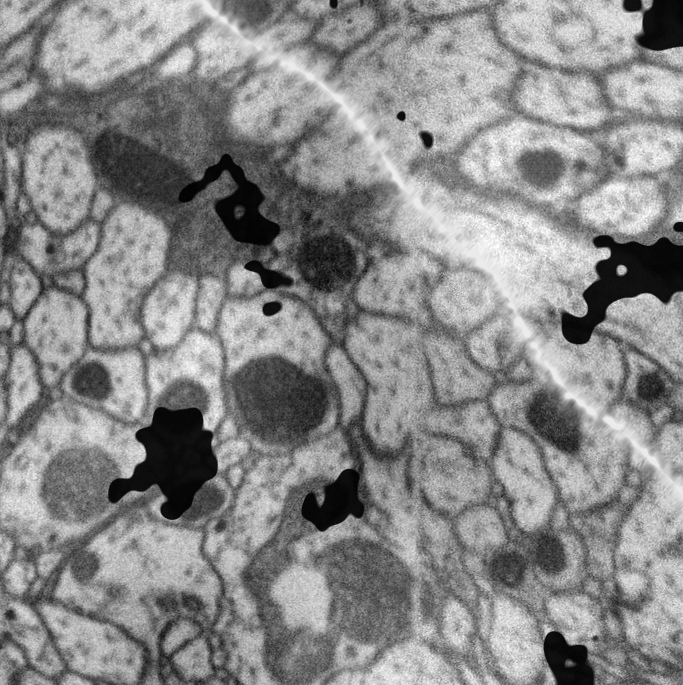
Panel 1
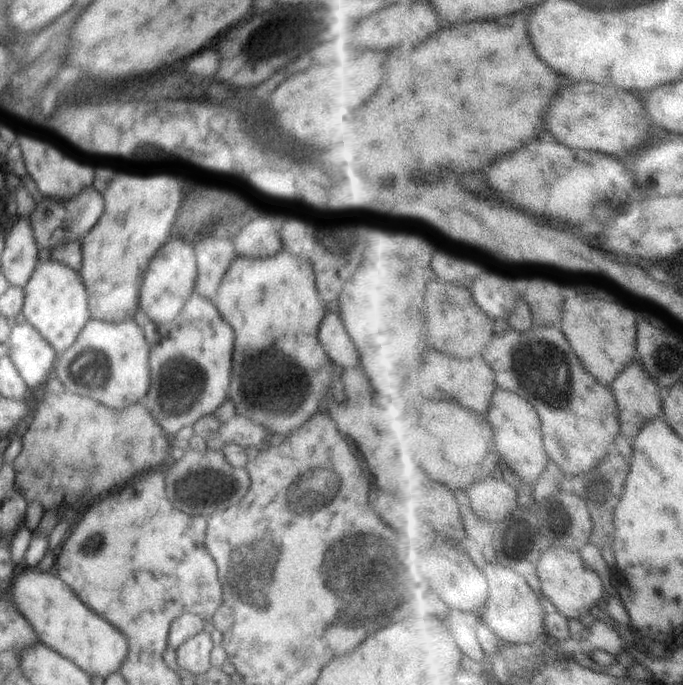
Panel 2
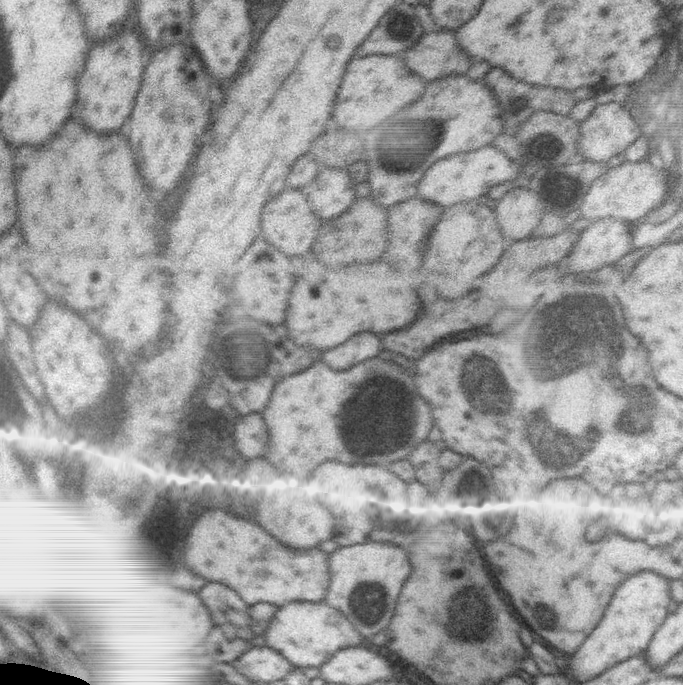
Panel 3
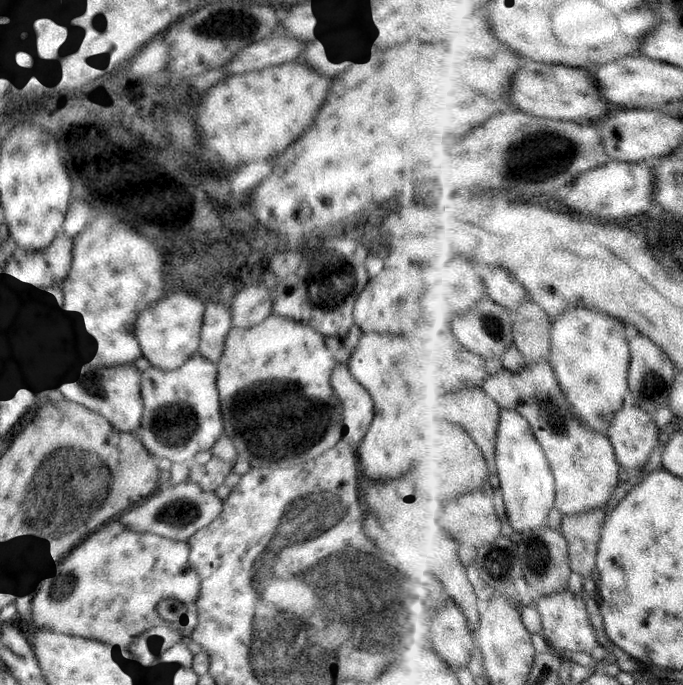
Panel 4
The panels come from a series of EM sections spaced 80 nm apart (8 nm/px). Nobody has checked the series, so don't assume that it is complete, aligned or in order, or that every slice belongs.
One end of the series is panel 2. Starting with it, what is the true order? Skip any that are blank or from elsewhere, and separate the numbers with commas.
2, 3, 1, 4

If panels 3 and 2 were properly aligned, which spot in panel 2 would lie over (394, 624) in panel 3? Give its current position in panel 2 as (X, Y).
(69, 397)

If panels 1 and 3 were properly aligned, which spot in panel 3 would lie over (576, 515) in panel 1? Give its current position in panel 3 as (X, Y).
(512, 124)

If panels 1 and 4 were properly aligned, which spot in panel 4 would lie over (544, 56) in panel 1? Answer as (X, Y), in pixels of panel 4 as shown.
(559, 52)

